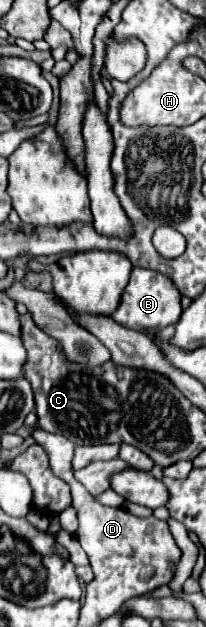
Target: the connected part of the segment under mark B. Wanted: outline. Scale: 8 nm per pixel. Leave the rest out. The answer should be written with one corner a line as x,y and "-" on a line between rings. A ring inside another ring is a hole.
132,268
130,282
124,288
120,306
112,312
112,318
118,324
138,332
158,332
170,324
176,324
180,320
180,314
180,292
168,276
162,276
160,272
154,272
150,268

